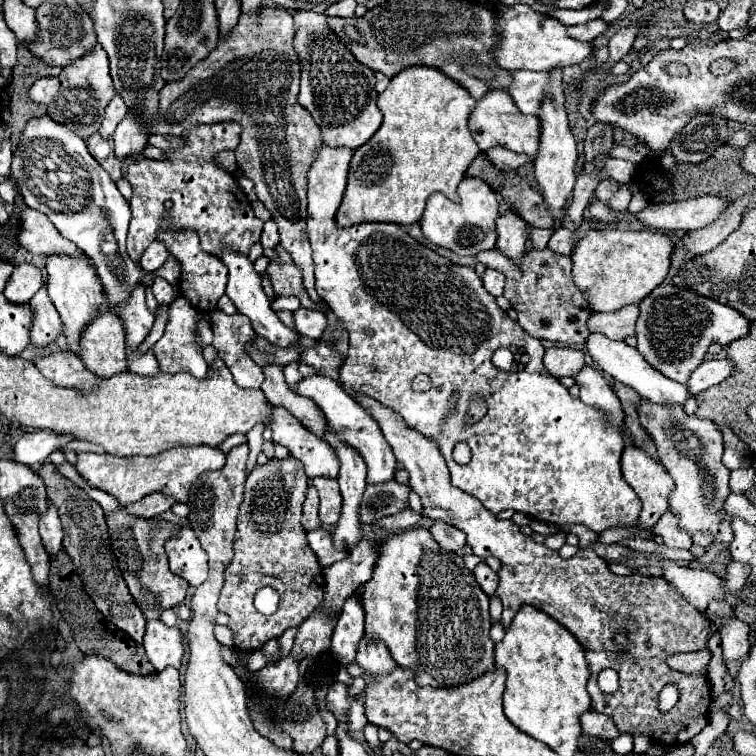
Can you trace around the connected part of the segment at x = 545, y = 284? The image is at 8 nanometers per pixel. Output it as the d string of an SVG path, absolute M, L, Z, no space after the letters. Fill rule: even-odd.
M487 250L477 254L477 262L487 264L489 268L495 268L505 274L506 282L503 295L515 312L519 314L519 326L539 340L555 340L563 344L583 344L589 338L587 320L593 314L589 308L589 302L585 294L573 284L571 280L571 260L567 256L559 256L545 250L529 250L523 258L521 266L511 264L501 252Z

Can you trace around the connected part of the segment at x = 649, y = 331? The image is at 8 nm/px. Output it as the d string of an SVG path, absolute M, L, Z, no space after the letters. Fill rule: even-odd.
M673 284L657 286L639 308L637 350L655 370L681 384L687 384L691 372L703 362L703 356L713 342L731 344L749 330L749 322L733 308Z

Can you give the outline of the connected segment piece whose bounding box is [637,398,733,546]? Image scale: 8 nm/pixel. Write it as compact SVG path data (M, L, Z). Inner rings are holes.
M641 398L637 402L637 412L639 412L639 422L643 428L649 432L649 436L655 442L657 456L661 464L669 470L671 478L675 480L675 488L671 490L669 506L671 510L679 516L679 524L687 532L711 532L715 536L715 542L725 542L727 546L733 540L733 528L731 528L731 516L723 510L725 498L731 494L729 490L729 470L723 466L721 456L723 456L723 432L719 432L717 424L711 420L701 420L697 416L687 416L681 404L655 404L651 400Z

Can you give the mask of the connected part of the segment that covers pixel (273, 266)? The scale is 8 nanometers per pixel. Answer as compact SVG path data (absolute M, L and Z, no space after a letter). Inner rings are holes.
M277 246L279 252L279 260L271 260L267 266L267 274L271 278L271 286L275 290L277 296L297 296L301 300L303 308L317 308L317 304L313 304L303 288L303 278L299 268L295 268L291 264L291 258L287 256L287 252L283 252L281 246Z

